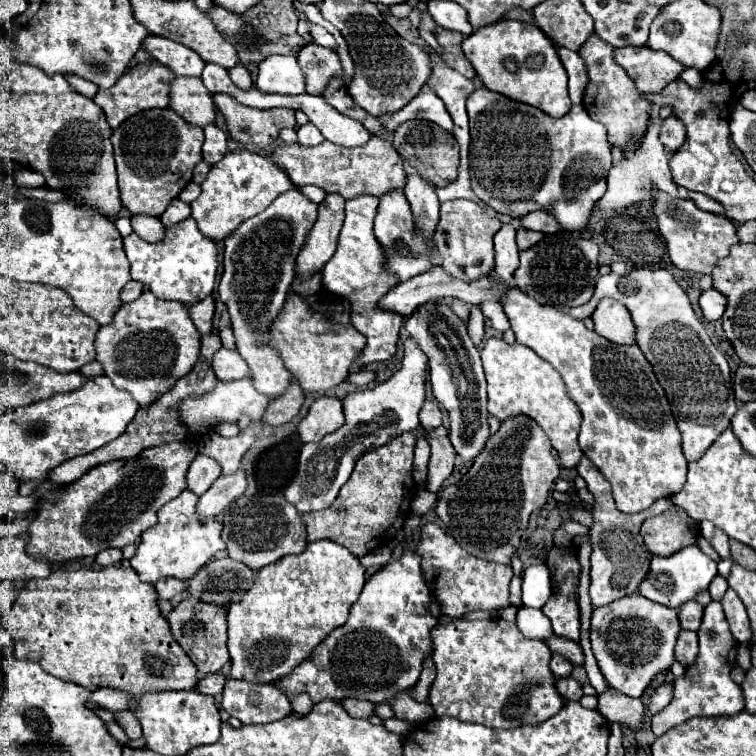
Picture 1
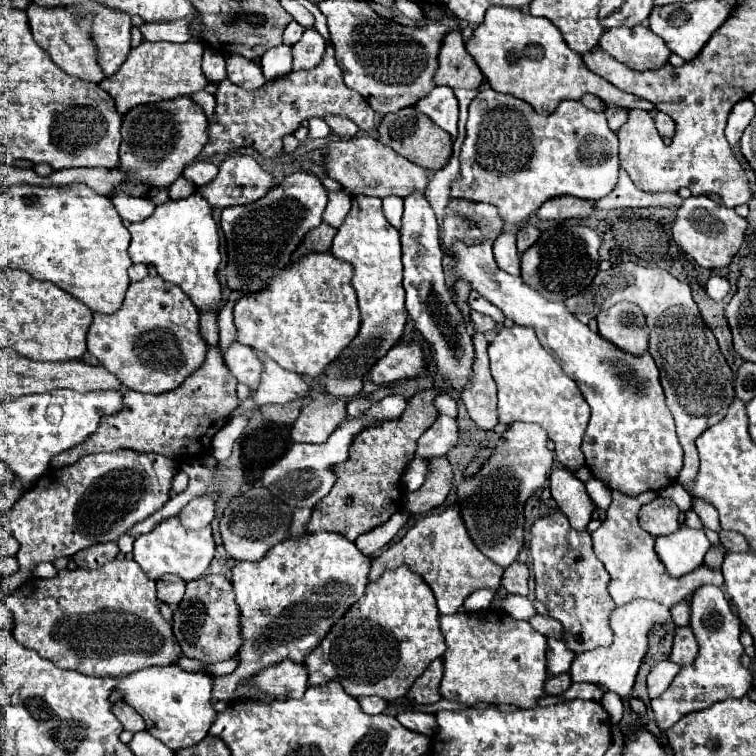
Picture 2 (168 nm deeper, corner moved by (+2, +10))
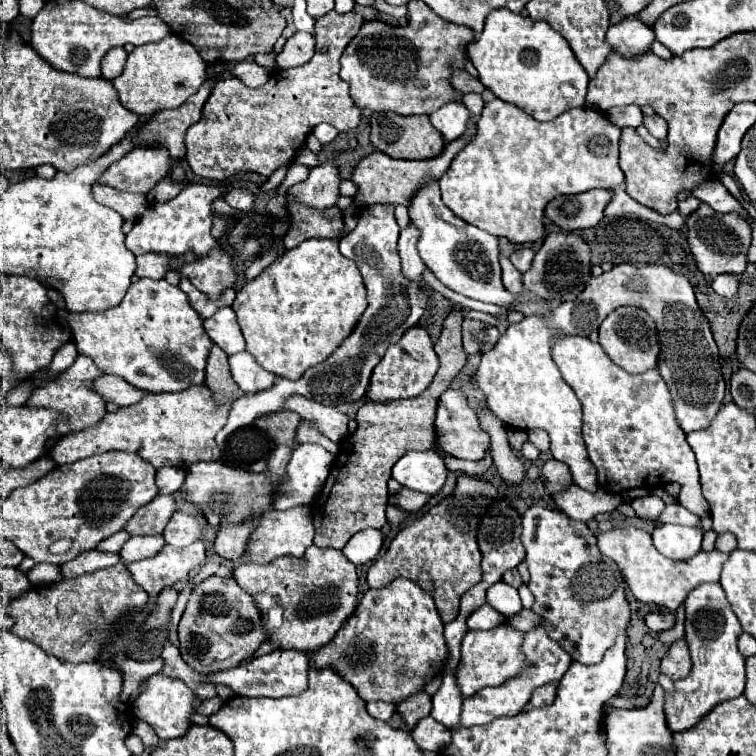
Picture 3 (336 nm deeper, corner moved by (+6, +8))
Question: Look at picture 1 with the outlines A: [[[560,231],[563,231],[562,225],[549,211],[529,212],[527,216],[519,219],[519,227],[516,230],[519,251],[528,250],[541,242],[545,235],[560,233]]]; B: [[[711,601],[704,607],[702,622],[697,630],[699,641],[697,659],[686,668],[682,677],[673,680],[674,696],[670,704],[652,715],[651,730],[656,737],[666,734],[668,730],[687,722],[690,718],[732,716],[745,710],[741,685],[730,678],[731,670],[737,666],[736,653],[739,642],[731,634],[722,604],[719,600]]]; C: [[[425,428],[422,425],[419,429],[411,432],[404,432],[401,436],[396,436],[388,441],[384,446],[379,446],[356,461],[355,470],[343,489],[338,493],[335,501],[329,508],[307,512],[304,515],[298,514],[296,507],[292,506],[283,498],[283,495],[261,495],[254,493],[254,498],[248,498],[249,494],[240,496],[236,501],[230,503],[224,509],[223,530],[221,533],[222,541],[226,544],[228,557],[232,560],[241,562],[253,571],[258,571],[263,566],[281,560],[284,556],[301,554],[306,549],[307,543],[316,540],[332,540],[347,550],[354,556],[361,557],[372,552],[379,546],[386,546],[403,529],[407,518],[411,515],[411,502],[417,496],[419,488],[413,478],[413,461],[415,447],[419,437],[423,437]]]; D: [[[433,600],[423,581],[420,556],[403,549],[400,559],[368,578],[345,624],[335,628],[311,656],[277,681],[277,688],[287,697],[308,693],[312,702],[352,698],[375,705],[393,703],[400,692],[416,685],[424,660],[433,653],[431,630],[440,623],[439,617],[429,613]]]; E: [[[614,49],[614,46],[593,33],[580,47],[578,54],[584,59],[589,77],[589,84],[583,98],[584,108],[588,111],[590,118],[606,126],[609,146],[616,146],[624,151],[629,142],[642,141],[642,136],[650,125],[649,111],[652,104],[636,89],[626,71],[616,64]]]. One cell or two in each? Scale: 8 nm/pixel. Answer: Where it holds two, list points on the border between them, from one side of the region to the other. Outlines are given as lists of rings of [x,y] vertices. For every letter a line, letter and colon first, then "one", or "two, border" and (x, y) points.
A: two, border (519, 225), (521, 224), (529, 229), (545, 234)
B: one
C: two, border (303, 515), (302, 518), (306, 532), (305, 539), (307, 542)
D: one
E: one

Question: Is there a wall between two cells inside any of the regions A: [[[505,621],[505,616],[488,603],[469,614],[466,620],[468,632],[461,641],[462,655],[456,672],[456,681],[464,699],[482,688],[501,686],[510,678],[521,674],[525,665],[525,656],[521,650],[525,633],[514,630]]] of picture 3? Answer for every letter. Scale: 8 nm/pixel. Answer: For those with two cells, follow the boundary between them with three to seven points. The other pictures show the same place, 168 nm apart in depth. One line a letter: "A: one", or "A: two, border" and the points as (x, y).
A: two, border (504, 623), (487, 630), (474, 629), (468, 631)

